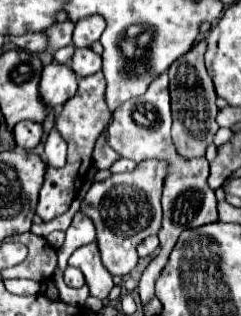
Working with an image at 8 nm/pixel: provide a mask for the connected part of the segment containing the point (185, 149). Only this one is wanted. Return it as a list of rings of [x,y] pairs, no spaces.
[[[199,40],[185,56],[175,60],[169,68],[169,92],[171,92],[171,110],[173,110],[173,142],[177,152],[183,158],[195,158],[205,156],[205,148],[213,142],[213,136],[217,132],[217,106],[215,106],[215,88],[213,80],[207,74],[203,54],[207,50],[207,40]]]

